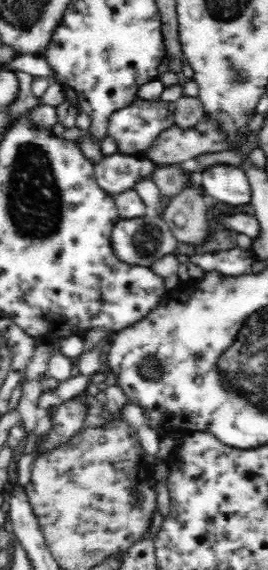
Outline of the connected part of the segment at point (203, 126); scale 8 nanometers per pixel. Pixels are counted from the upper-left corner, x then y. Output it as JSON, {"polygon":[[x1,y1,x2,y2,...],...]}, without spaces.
{"polygon":[[204,116,195,127,181,129,171,125,158,136,157,142,146,152,154,164,181,164,203,153,215,153,229,149,225,134,218,130,209,116]]}

